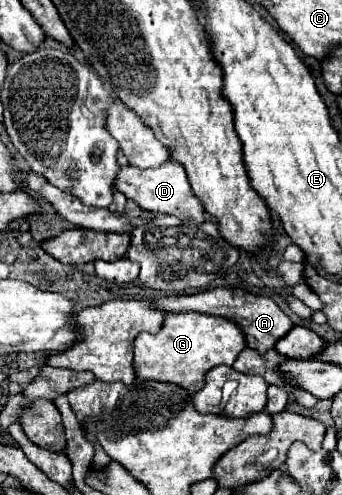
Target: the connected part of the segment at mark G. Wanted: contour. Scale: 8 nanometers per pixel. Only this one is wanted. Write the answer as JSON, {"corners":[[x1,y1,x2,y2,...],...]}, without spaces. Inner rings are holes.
{"corners":[[166,313,166,321,160,329,160,333,140,333,134,341,134,367,140,379,154,379,154,381,174,381,188,389,190,393,196,393,206,383,206,373,212,367,218,365,232,365,236,355,246,347,244,333,240,327,236,327,234,321,226,317,216,315,204,315,204,313]]}

